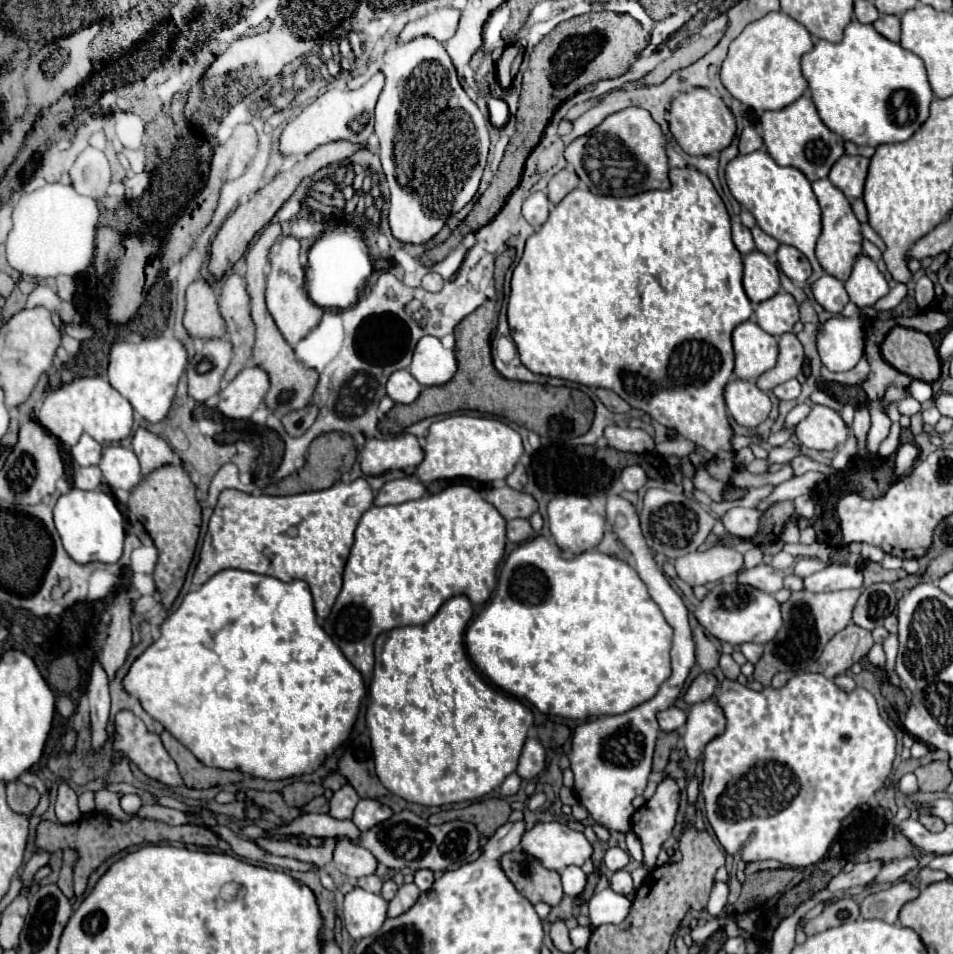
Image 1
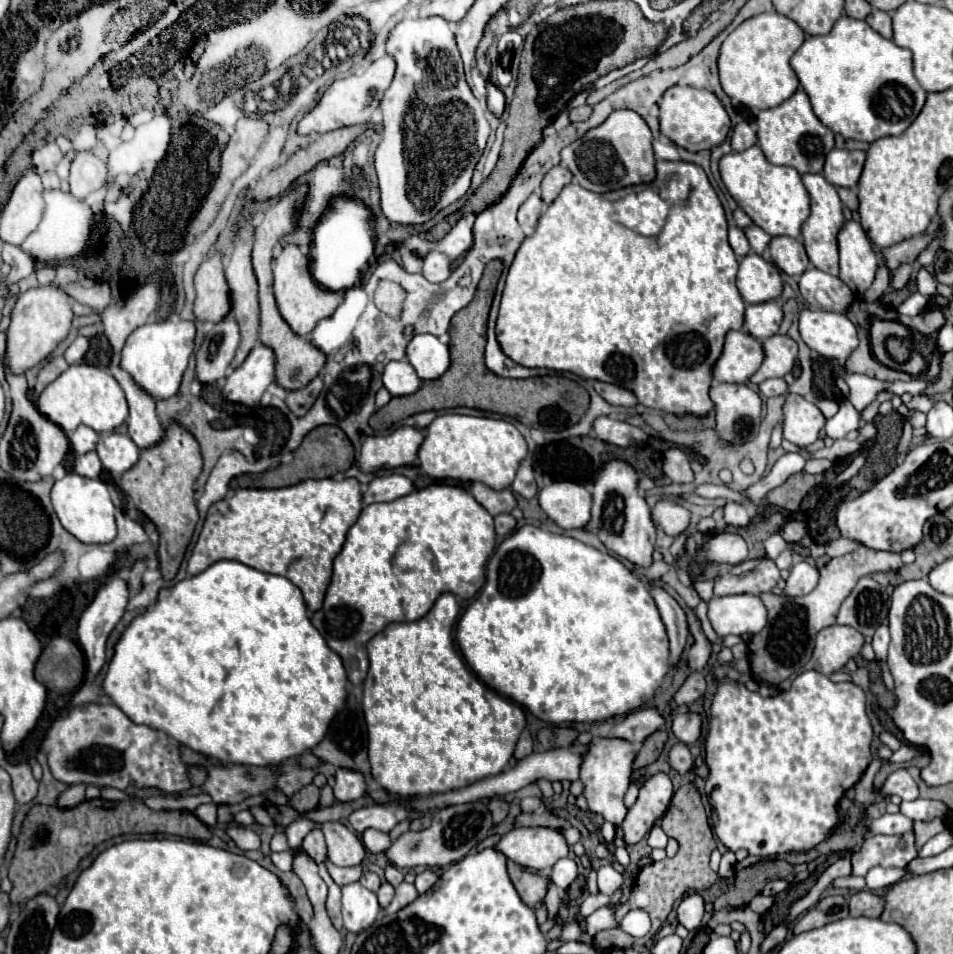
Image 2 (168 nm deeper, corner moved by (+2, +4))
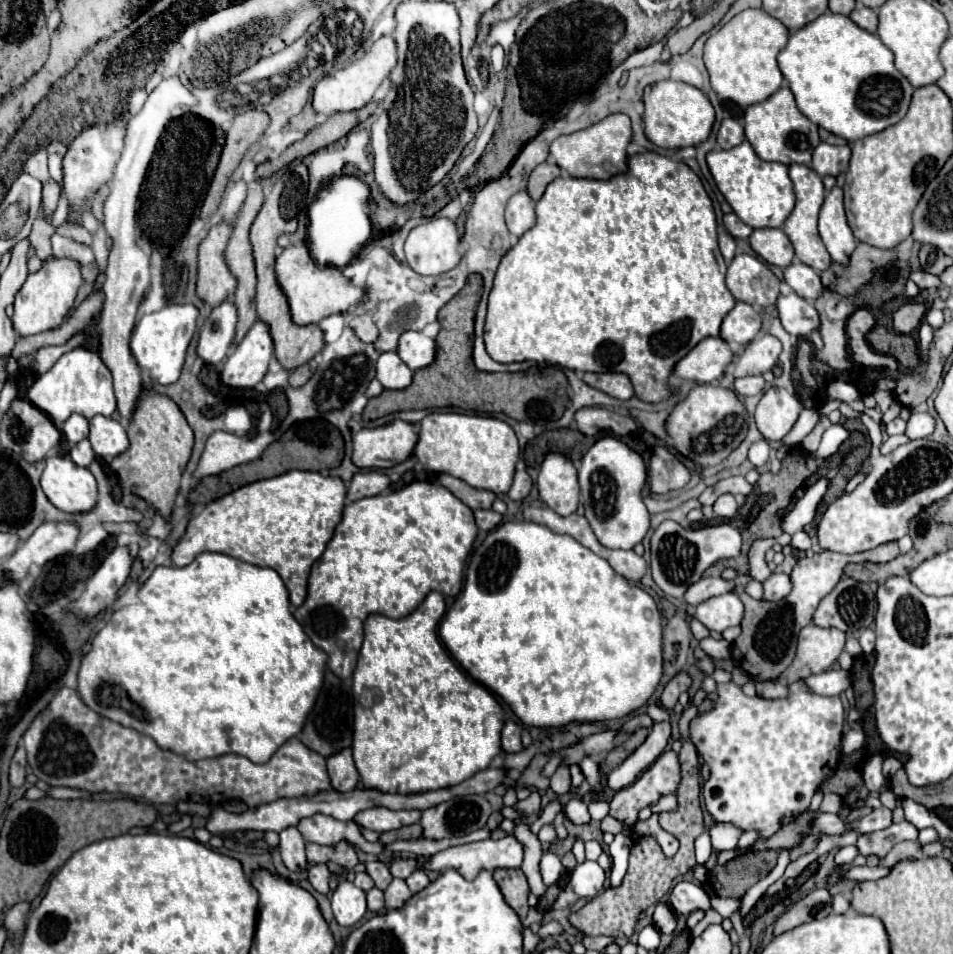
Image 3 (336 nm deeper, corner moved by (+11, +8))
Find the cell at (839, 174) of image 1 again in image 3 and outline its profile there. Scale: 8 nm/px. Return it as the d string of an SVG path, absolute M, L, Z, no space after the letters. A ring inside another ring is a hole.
M819 143L813 151L811 169L817 171L821 177L827 177L827 175L837 177L849 169L849 159L851 159L849 145L835 147L829 143Z

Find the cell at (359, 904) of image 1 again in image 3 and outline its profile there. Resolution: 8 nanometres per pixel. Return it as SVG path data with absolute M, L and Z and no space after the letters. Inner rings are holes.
M343 879L331 897L331 905L333 905L333 915L337 923L341 927L351 927L357 921L361 921L367 911L365 891L353 885L351 881Z

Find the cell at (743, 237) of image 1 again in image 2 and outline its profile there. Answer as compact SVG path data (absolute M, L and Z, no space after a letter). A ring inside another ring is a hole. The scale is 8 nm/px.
M732 227L728 231L728 239L730 239L730 247L734 249L734 253L738 257L744 257L748 251L750 251L750 245L748 245L748 239L744 237L744 231L738 229L738 227Z

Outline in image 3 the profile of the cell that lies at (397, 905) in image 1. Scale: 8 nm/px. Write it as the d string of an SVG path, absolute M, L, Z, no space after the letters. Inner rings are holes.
M393 879L391 885L385 889L385 907L399 909L411 897L411 891L403 879Z

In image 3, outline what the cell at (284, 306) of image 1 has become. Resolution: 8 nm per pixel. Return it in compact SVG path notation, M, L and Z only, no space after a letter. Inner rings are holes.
M287 247L275 259L275 275L283 295L289 301L289 313L295 325L311 325L333 313L345 313L351 305L357 305L363 297L359 287L353 287L349 279L335 267L317 267L307 247Z

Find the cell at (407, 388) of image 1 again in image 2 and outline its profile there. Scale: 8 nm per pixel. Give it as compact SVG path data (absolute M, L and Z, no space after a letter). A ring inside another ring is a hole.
M406 359L390 361L384 369L382 379L384 379L384 387L394 397L402 397L402 395L410 395L410 393L418 391L420 383L422 383L420 377L416 377L416 371L412 369L412 365L408 365Z

